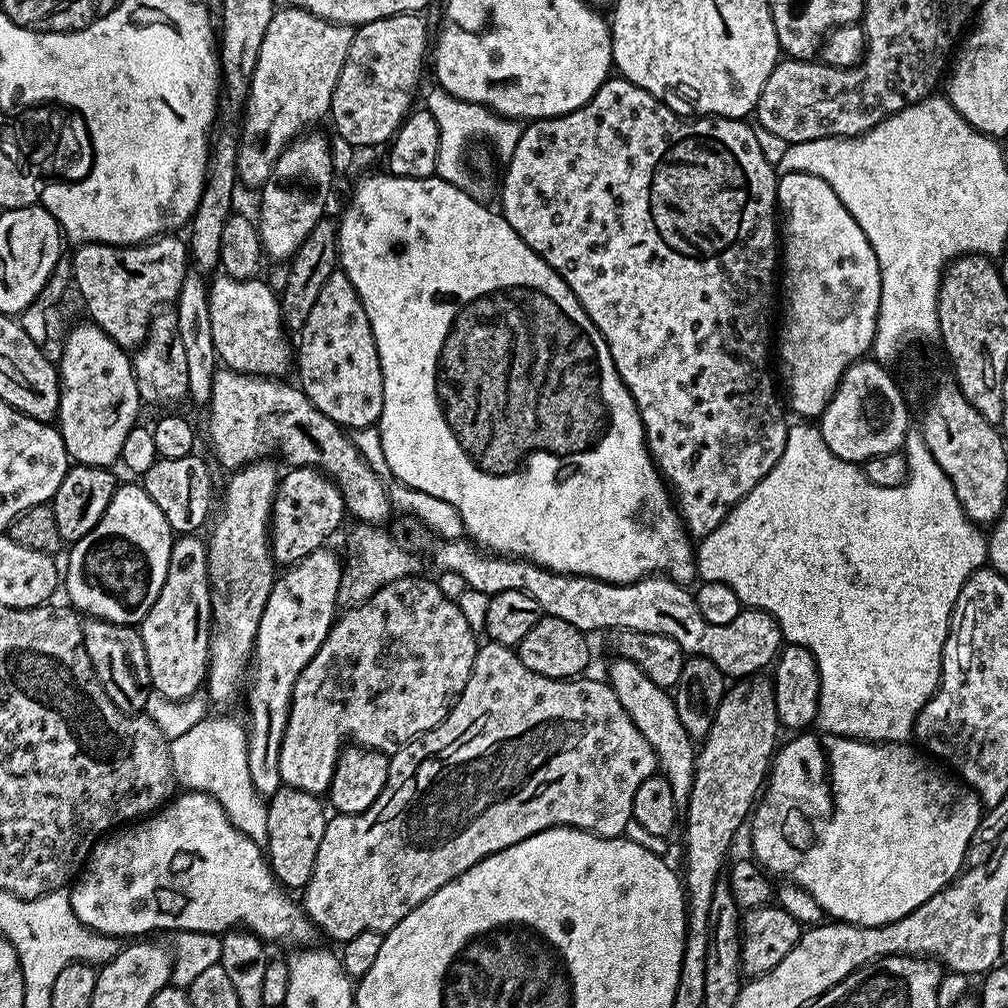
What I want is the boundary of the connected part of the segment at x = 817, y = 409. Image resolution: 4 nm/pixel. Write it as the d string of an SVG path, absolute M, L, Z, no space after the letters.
M803 172L802 174L786 174L785 176L780 176L776 182L776 202L778 205L778 216L782 221L782 308L784 304L784 329L779 329L778 336L780 336L784 341L779 341L778 344L778 360L780 356L780 360L784 363L784 380L782 376L782 384L788 387L788 396L786 392L786 400L790 405L792 403L792 408L797 412L797 417L800 418L818 418L822 413L826 410L826 406L830 402L830 398L833 394L836 393L836 388L840 385L840 379L844 376L844 371L849 368L851 364L855 364L857 360L867 357L869 355L872 343L874 342L874 338L876 337L876 323L878 322L878 314L880 313L880 295L882 294L882 282L880 281L880 271L878 270L878 258L874 254L874 246L870 246L870 242L866 238L866 234L862 230L862 226L858 226L858 222L854 222L854 218L850 214L850 210L846 207L846 205L840 201L838 198L838 194L834 194L834 190L828 185L826 181L822 178L818 178L814 174L810 174L809 172Z

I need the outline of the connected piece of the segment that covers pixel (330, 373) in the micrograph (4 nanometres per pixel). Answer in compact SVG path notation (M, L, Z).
M337 270L326 278L326 286L322 286L322 294L318 294L318 302L310 309L310 318L298 333L298 355L294 360L294 368L300 371L298 386L330 418L335 424L345 430L357 428L371 428L379 425L384 401L384 379L382 366L378 358L378 346L374 342L374 330L370 326L370 318L350 282L350 278L343 270Z

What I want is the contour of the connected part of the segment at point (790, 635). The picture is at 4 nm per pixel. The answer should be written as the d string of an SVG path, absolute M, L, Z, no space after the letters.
M808 422L796 423L788 429L782 458L778 458L774 470L770 470L770 474L766 474L766 478L762 478L762 482L758 482L758 486L750 490L750 494L746 494L746 498L733 504L730 514L726 514L724 521L695 545L696 576L705 584L722 582L730 586L730 590L738 594L744 608L757 608L769 612L778 622L781 637L787 643L802 646L810 650L810 654L814 654L820 671L820 705L816 724L821 733L830 736L849 736L852 740L869 742L907 741L913 735L922 706L930 702L937 686L940 685L940 659L952 626L952 613L956 611L956 603L962 594L962 586L966 586L968 579L979 568L988 564L988 536L980 533L983 531L973 524L962 510L950 478L928 453L923 436L912 434L906 441L908 480L902 486L883 488L874 486L866 478L859 463L838 458L834 450L826 446L819 427L812 425L811 428L808 425L811 423Z

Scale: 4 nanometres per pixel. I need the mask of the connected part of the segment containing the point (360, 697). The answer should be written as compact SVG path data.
M406 574L397 580L388 581L386 586L378 589L366 602L357 604L354 608L343 609L337 615L328 632L326 642L322 642L318 654L314 654L314 658L310 658L306 670L302 670L298 682L294 682L294 694L292 695L292 705L288 711L286 734L282 734L282 750L278 754L278 774L281 785L317 794L327 793L329 786L332 785L332 775L336 769L336 763L346 742L351 741L353 745L361 748L372 748L376 752L391 754L410 743L411 740L415 740L417 736L438 726L448 717L449 708L452 707L456 697L460 695L460 691L463 690L470 678L470 670L474 666L477 647L477 633L472 632L457 601L451 596L442 594L442 590L432 578L423 580L420 576Z

